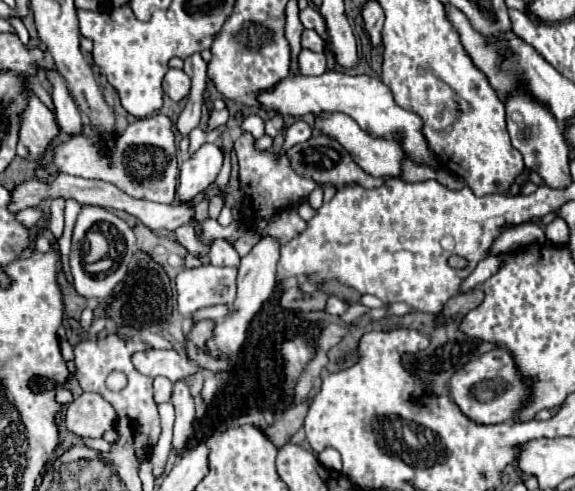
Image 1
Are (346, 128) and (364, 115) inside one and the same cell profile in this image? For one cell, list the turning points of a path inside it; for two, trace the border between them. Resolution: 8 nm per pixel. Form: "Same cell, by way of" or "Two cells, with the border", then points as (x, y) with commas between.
Two cells, with the border (316, 116), (322, 112), (344, 113), (352, 117), (357, 122), (357, 125), (363, 131), (369, 133), (369, 135), (386, 140), (396, 140)

